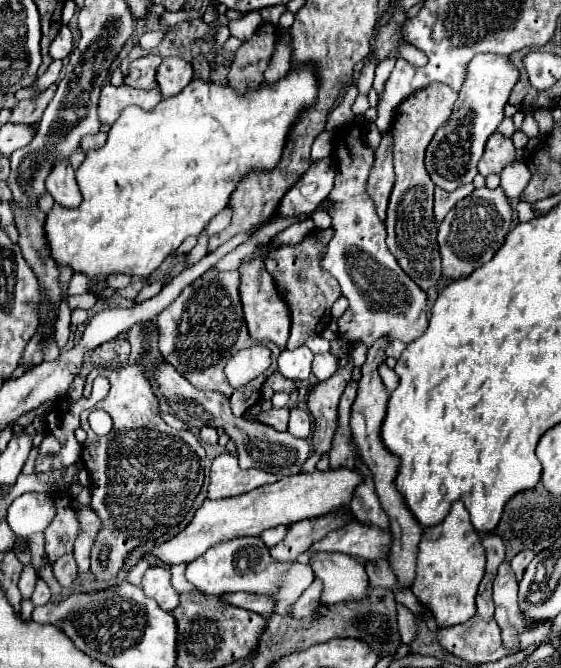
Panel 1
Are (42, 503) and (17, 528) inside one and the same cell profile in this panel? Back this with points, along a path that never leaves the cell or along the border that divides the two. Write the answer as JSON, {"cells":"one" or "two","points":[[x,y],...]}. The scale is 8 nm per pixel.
{"cells":"one","points":[[31,517]]}

